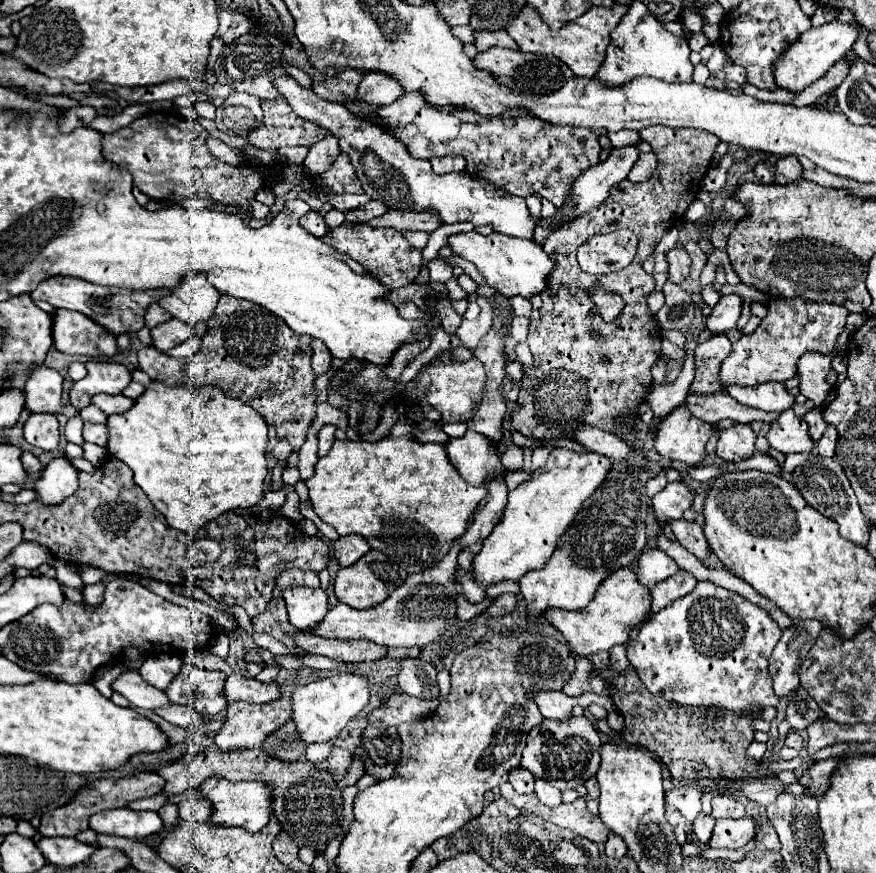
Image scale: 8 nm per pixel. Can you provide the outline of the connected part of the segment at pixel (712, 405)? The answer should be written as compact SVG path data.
M688 392L684 404L688 406L688 410L696 418L710 422L710 424L716 424L724 418L730 418L730 420L742 422L742 424L752 424L756 420L772 424L780 416L780 414L766 414L766 412L736 404L736 400L730 398L726 392L718 392L718 394L712 394L712 396L694 396L694 394Z

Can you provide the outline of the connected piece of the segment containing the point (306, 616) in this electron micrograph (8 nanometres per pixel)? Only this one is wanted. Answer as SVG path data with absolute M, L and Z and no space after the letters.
M286 588L284 600L288 606L290 624L302 632L316 628L328 612L328 594L322 588Z

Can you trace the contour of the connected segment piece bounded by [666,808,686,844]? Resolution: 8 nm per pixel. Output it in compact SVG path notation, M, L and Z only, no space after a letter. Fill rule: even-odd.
M668 808L666 818L674 826L674 832L676 832L678 842L680 844L686 844L686 820L684 820L684 816L680 816L680 812L676 812L676 808Z

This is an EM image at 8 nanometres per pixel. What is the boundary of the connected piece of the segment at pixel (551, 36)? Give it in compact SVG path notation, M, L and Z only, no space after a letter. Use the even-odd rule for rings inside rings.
M614 4L614 8L590 8L578 20L564 24L562 30L550 30L550 26L540 18L540 14L532 6L526 6L520 12L520 16L508 26L508 34L520 44L522 52L538 52L538 54L556 56L576 76L594 78L600 66L604 64L606 46L610 42L610 32L618 26L620 18L626 12L628 12L628 6L622 6L622 4Z

